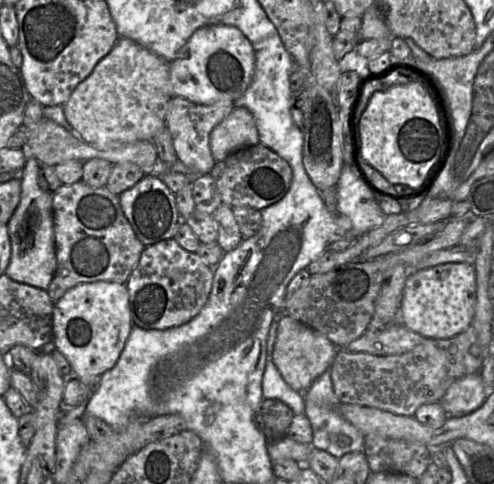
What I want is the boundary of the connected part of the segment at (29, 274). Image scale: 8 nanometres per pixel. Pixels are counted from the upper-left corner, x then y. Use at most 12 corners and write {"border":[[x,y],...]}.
{"border":[[29,156],[8,222],[6,274],[48,290],[57,269],[53,194]]}

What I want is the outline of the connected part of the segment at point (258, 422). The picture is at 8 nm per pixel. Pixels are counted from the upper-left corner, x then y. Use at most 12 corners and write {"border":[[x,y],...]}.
{"border":[[263,398],[253,423],[266,440],[286,437],[293,411]]}

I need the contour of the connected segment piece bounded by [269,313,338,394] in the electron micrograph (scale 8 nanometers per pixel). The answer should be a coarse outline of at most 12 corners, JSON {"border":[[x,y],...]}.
{"border":[[286,313],[269,360],[305,393],[338,348]]}

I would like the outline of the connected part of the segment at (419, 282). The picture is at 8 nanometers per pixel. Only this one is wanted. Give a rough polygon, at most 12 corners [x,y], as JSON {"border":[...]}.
{"border":[[473,264],[413,271],[399,318],[425,338],[471,326]]}

